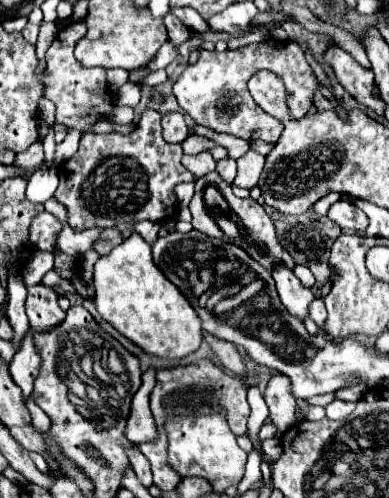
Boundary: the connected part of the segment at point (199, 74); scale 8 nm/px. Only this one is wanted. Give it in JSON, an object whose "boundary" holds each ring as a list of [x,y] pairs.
{"boundary":[[[269,38],[269,40],[249,44],[249,46],[243,46],[237,50],[225,50],[225,52],[203,50],[197,64],[187,66],[185,72],[181,74],[181,78],[175,82],[173,94],[179,102],[179,106],[201,126],[207,126],[215,132],[227,132],[227,134],[233,134],[243,140],[259,138],[263,142],[275,144],[281,136],[283,124],[277,118],[263,112],[255,104],[255,100],[251,98],[251,94],[247,90],[247,82],[257,70],[271,70],[277,76],[281,76],[281,80],[285,82],[285,88],[286,84],[289,84],[289,89],[286,89],[287,101],[293,118],[302,118],[301,94],[305,94],[305,112],[309,112],[313,105],[315,92],[319,92],[319,90],[326,94],[326,98],[331,101],[339,116],[347,118],[347,111],[338,104],[334,94],[324,86],[319,86],[319,82],[313,74],[313,68],[309,66],[301,46],[291,40],[285,40],[285,42],[277,40],[275,42]]]}

